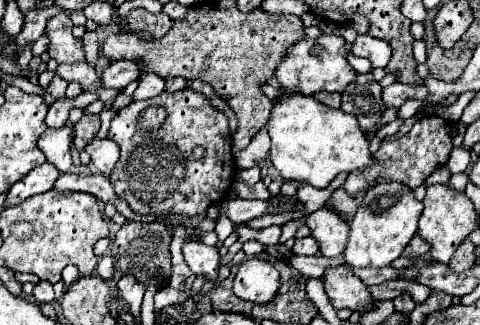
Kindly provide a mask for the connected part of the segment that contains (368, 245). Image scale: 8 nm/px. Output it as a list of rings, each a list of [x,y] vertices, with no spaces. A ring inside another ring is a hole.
[[[379,183],[373,185],[363,203],[357,209],[357,215],[351,221],[351,235],[343,251],[349,267],[389,267],[411,241],[417,231],[417,221],[421,215],[423,203],[413,197],[413,191],[401,183]]]

